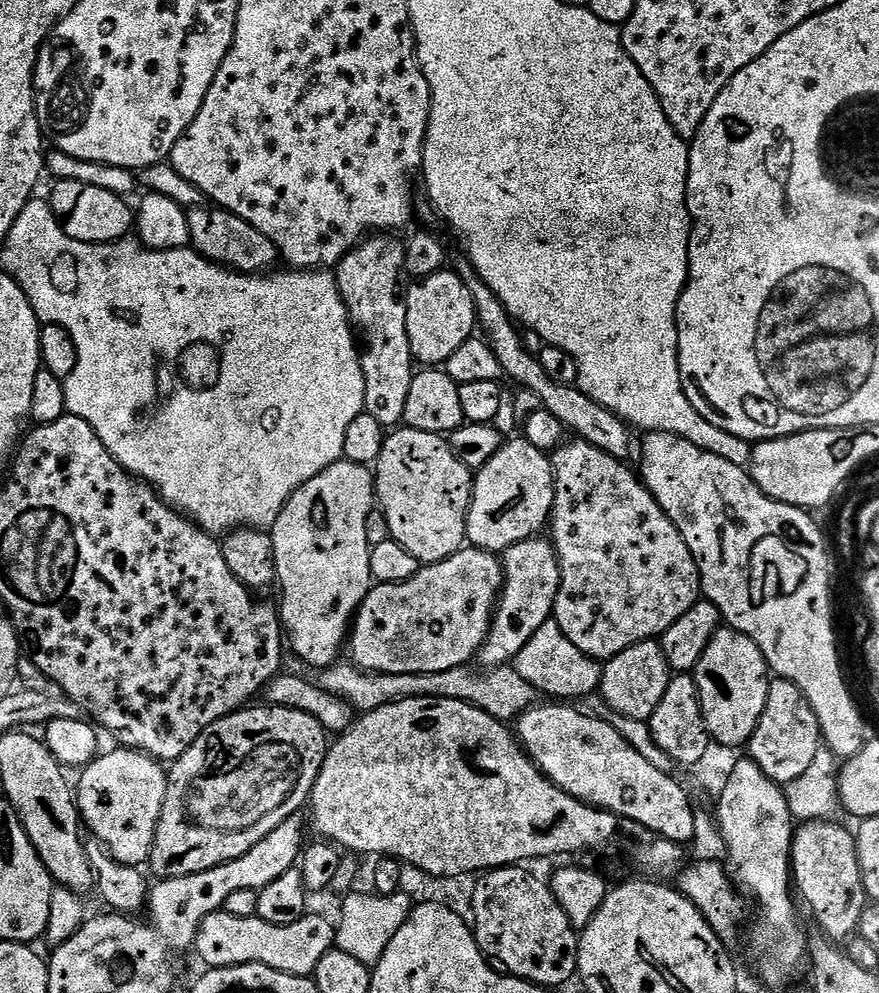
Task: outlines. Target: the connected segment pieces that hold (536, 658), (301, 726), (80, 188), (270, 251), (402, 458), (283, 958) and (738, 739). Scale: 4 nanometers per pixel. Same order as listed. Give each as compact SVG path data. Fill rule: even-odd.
M555 619L546 621L538 634L534 634L534 638L530 638L526 646L522 646L522 650L516 655L514 667L518 674L522 674L522 678L526 678L526 682L530 682L530 686L536 688L537 693L544 695L545 692L548 695L545 697L555 698L560 702L580 702L576 700L591 692L595 693L600 687L601 661L582 654L582 650L578 650L578 646L574 646L574 642L570 642L570 638L562 634Z
M275 706L256 707L245 707L239 712L232 712L229 716L224 716L218 722L214 722L192 743L190 750L186 750L186 754L179 756L171 765L168 772L166 802L162 806L162 814L158 818L158 830L156 831L150 857L150 869L152 868L153 872L151 872L151 875L153 877L156 875L155 879L157 881L186 878L190 874L205 872L219 864L225 864L231 860L242 858L242 854L246 854L254 846L258 846L258 842L262 842L262 838L266 838L278 826L282 826L282 822L293 819L297 815L296 811L303 804L305 807L309 803L312 795L312 787L318 778L320 767L324 765L324 757L328 755L330 747L329 733L324 731L324 727L313 716L302 714L302 710L290 710L289 708L277 708Z
M58 180L51 186L52 213L70 238L87 244L112 244L115 240L125 239L133 231L134 208L128 205L125 197L98 186L86 186L86 182Z
M201 206L188 212L188 221L192 239L191 247L212 263L223 264L233 272L249 274L264 274L277 267L278 253L274 242L270 242L266 234L254 230L250 222L238 218L234 213L215 206Z
M407 426L389 431L374 475L378 508L389 522L391 539L410 550L421 565L442 562L465 547L474 472L458 459L441 433Z
M221 910L210 914L200 923L194 952L205 960L208 968L261 964L286 974L311 977L318 962L322 962L322 958L326 958L326 954L333 951L335 943L336 929L333 921L328 921L324 916L306 914L298 918L298 922L278 926L257 915L250 918L234 918L234 914Z
M721 627L706 646L694 675L709 737L728 748L747 745L762 718L770 683L770 669L760 647L746 634Z

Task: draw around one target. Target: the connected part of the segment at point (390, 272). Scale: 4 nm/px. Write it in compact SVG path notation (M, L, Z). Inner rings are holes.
M372 234L360 241L356 247L351 248L345 256L342 257L340 263L334 269L336 277L336 291L342 294L342 302L348 311L348 319L352 322L353 329L364 331L364 340L362 336L363 351L360 354L360 365L362 366L362 374L364 375L364 411L370 414L370 418L374 418L380 423L384 429L392 430L403 421L406 414L406 397L410 395L410 382L414 375L414 357L412 355L412 347L410 346L410 334L406 330L406 306L408 305L408 298L406 295L406 273L404 267L406 266L406 254L404 253L405 241L395 240L395 235L392 234Z

